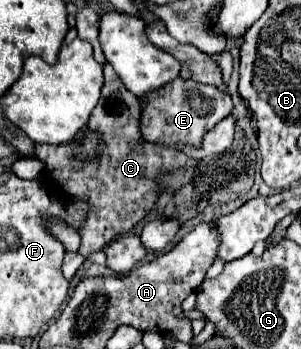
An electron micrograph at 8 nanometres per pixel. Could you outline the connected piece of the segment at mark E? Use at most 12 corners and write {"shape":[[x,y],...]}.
{"shape":[[177,76],[141,98],[147,142],[175,150],[231,114],[233,100]]}

